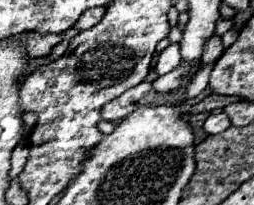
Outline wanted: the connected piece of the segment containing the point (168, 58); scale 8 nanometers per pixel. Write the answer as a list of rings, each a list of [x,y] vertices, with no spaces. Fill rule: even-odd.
[[[169,44],[165,50],[159,52],[157,56],[157,76],[163,76],[167,72],[171,72],[173,68],[179,66],[179,46],[177,44]]]

